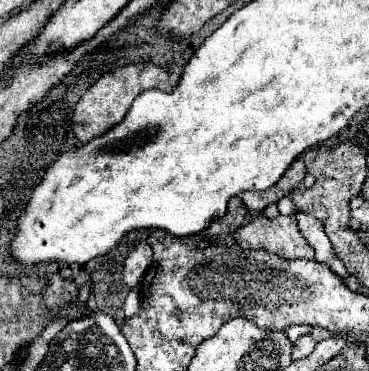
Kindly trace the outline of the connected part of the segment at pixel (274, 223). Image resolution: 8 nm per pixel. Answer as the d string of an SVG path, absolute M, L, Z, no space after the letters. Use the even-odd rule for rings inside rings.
M252 214L250 222L234 232L234 240L242 248L262 248L280 258L314 258L314 250L300 234L294 216L276 216L268 220L264 214Z

